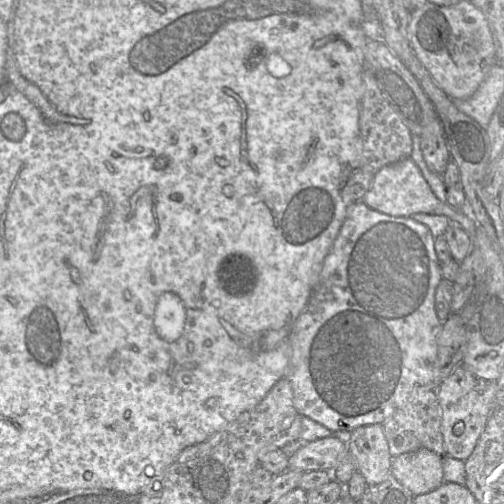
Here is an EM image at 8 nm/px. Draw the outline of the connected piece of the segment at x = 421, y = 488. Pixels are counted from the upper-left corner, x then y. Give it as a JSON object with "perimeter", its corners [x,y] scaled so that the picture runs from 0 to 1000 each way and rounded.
{"perimeter":[[[825,901],[780,913],[780,948],[819,988],[849,984],[883,958],[879,909],[865,901]]]}

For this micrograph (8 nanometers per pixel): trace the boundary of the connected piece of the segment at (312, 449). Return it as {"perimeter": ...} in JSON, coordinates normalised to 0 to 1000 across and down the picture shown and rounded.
{"perimeter":[[[641,869],[611,881],[573,913],[573,933],[597,938],[649,938],[663,946],[683,907],[688,889],[661,869]]]}

